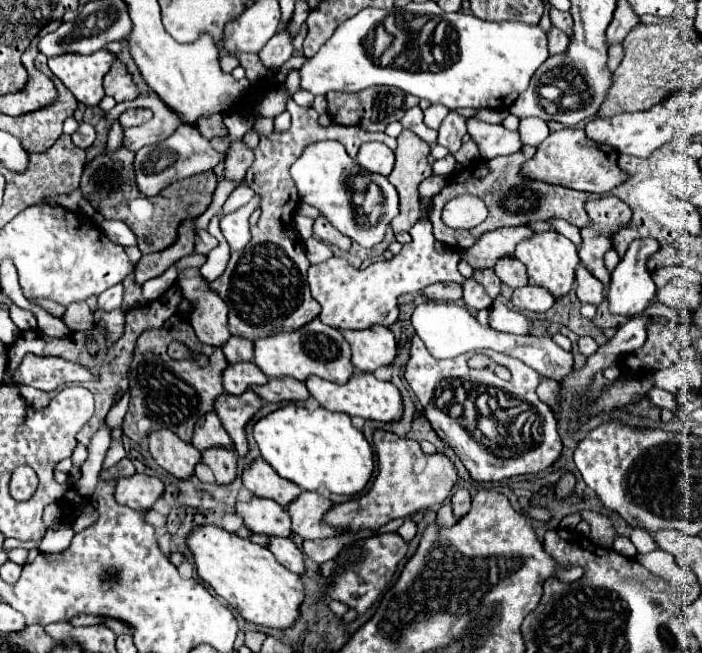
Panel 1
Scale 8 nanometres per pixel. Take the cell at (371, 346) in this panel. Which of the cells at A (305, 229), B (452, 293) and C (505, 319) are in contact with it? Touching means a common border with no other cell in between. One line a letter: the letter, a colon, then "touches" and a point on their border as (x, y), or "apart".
A: apart
B: apart
C: apart

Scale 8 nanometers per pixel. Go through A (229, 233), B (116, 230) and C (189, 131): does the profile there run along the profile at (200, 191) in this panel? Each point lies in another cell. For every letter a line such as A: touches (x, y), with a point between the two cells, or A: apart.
A: apart
B: touches (128, 227)
C: touches (164, 187)

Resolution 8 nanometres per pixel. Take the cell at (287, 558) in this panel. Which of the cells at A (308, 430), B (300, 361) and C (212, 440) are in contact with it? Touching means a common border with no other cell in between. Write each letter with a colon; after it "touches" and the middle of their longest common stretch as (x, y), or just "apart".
A: apart
B: apart
C: apart

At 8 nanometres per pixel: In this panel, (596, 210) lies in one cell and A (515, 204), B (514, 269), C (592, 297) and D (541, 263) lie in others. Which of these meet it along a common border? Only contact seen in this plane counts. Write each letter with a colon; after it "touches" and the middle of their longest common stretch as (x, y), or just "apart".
A: touches (587, 211)
B: apart
C: touches (593, 274)
D: touches (578, 256)

